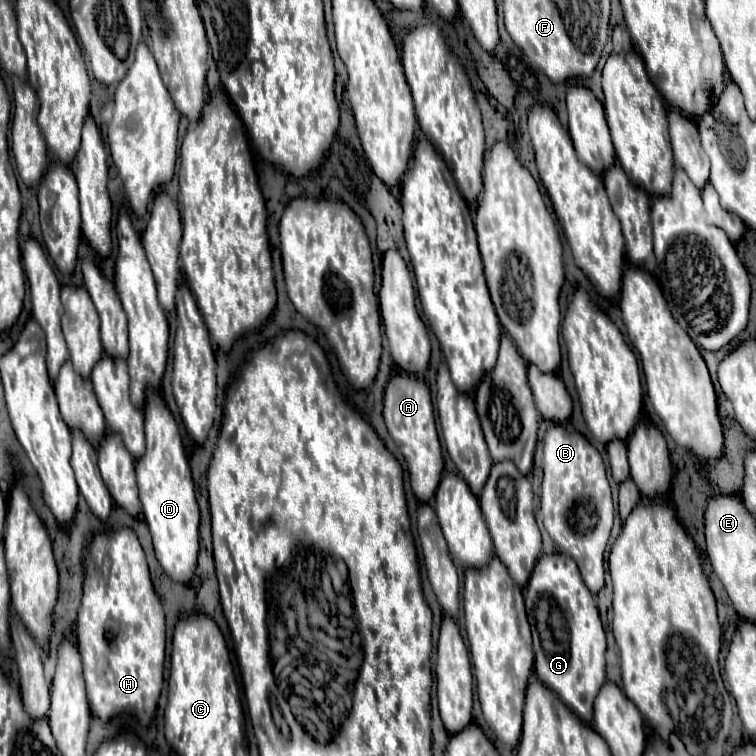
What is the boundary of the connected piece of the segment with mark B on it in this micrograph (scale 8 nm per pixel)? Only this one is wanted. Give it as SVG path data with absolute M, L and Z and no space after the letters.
M554 424L544 436L542 468L540 514L544 528L556 542L558 550L574 558L586 586L596 594L605 584L604 554L615 517L604 462L598 450L582 434Z

